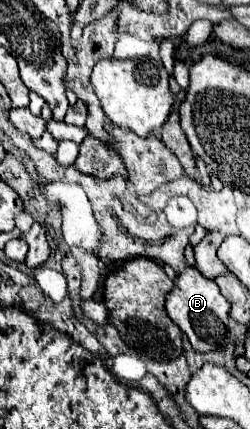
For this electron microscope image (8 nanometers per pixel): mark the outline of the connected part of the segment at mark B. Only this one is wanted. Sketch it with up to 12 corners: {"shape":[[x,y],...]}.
{"shape":[[196,267],[166,297],[196,351],[222,349],[230,303]]}

